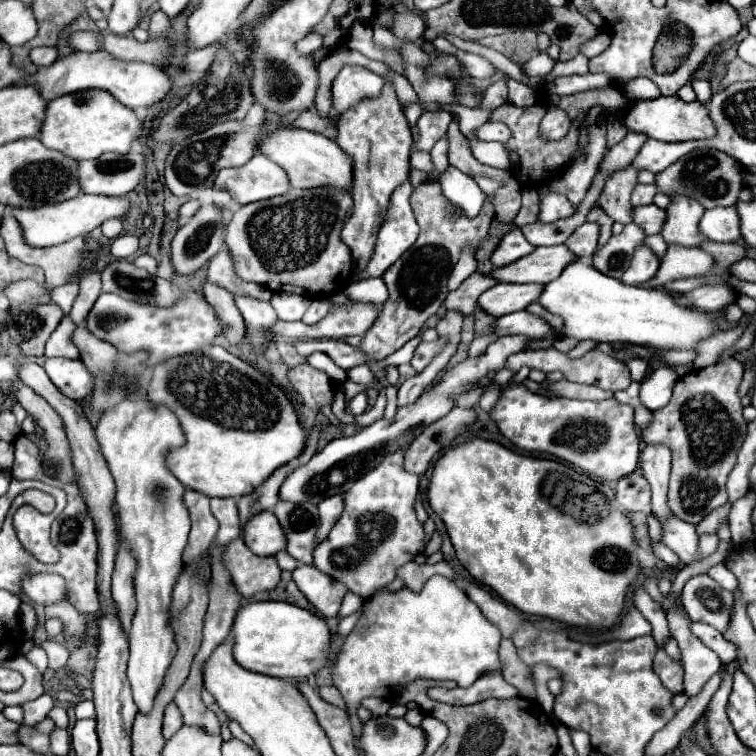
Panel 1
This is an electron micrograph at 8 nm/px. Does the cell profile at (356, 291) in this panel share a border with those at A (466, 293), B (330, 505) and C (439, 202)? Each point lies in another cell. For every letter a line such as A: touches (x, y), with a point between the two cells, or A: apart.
A: apart
B: apart
C: touches (386, 288)

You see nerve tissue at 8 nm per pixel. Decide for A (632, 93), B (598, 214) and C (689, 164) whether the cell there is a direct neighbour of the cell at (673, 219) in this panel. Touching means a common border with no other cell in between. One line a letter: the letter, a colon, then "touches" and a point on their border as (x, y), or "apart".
A: apart
B: apart
C: touches (690, 198)

